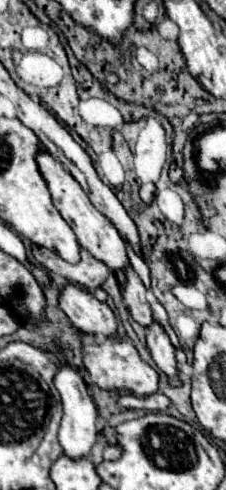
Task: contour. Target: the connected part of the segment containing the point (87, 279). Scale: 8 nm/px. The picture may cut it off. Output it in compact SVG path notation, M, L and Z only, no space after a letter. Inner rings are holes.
M36 245L32 247L32 253L34 253L32 257L48 271L58 273L58 275L66 277L68 281L88 287L88 289L100 287L106 281L106 277L110 275L110 269L102 261L92 257L84 247L80 247L80 261L74 265L64 261L62 257L58 257L58 253L54 253L46 247L44 247L44 255L42 255L42 247L36 247Z

